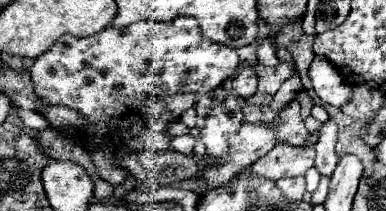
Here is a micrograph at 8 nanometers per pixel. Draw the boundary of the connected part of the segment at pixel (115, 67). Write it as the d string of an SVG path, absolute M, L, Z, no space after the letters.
M176 18L172 24L164 24L164 22L134 22L134 24L126 26L126 28L108 26L102 32L96 32L92 36L86 36L84 40L76 40L76 36L62 36L60 40L56 40L56 44L48 52L44 52L44 56L38 56L32 62L32 66L30 66L30 78L32 78L32 84L34 84L34 94L44 104L62 104L62 106L68 106L68 108L76 110L80 116L84 116L90 126L94 126L94 130L88 130L88 140L94 144L94 148L90 148L92 162L94 162L96 172L98 172L98 176L102 180L106 180L112 186L118 186L128 176L128 170L122 166L122 160L126 158L126 154L130 154L130 152L146 152L146 150L156 150L156 152L168 150L170 148L170 140L172 140L172 136L168 134L168 124L170 122L178 122L180 116L188 108L194 108L196 106L196 102L200 100L202 94L210 92L212 88L220 86L226 78L230 78L234 74L234 70L238 68L238 62L240 60L238 60L236 50L226 48L222 44L216 44L216 42L200 36L200 26L196 24L196 20L192 20L192 18Z

